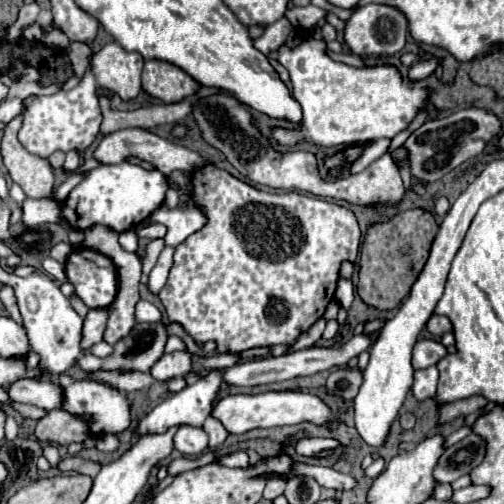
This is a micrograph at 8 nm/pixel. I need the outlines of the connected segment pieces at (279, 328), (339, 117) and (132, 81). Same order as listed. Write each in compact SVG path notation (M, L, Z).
M207 165L199 171L193 173L193 199L205 207L205 217L207 217L207 225L193 233L185 243L181 243L175 251L175 263L173 269L169 273L169 281L167 285L161 289L159 299L165 305L167 317L171 323L177 323L185 329L185 333L189 337L193 337L195 343L205 343L205 341L215 341L217 349L215 355L223 355L223 353L241 353L253 347L269 347L269 345L293 345L301 333L309 331L309 327L323 317L327 305L335 299L335 287L337 287L337 279L339 279L339 267L341 261L355 261L357 251L359 251L359 243L361 243L361 231L357 225L357 219L353 215L353 211L349 211L347 207L341 207L337 203L329 203L325 199L319 197L309 197L297 191L291 193L269 193L263 189L255 189L251 185L247 185L245 181L229 175L227 171L215 167L215 165Z
M303 35L295 47L281 45L277 49L277 61L289 71L291 95L299 101L303 119L291 129L273 127L273 139L279 145L291 147L301 141L315 143L319 147L341 147L353 143L369 143L381 137L395 137L403 131L423 109L427 101L427 89L401 79L399 71L389 65L381 67L351 67L333 61L327 55L327 45L313 35Z
M105 43L91 57L91 73L97 83L121 99L135 99L141 91L141 69L143 57L139 53L129 53L117 43Z

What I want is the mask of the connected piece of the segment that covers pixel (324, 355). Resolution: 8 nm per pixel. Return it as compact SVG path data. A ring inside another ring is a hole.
M359 333L353 335L345 345L341 347L331 347L331 349L303 349L303 351L295 351L289 355L281 355L281 357L263 357L263 359L249 359L249 361L239 361L235 367L223 369L223 379L229 385L237 385L237 387L249 387L249 385L263 385L263 383L277 383L277 381L287 381L293 377L301 377L301 375L315 375L319 371L327 371L331 367L339 367L339 365L347 365L349 359L357 357L363 351L369 351L371 345L375 343L373 333Z

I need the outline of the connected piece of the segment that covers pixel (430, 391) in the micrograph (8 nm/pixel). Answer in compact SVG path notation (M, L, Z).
M427 367L427 369L415 371L415 383L413 383L413 395L415 395L415 399L417 401L431 399L435 395L437 379L439 379L437 367Z

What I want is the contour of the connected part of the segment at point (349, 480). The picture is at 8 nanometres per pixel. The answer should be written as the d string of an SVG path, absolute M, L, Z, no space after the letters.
M295 461L287 473L287 479L291 477L299 477L299 475L305 475L305 477L313 477L321 487L327 487L327 489L335 489L335 491L343 491L343 489L353 489L355 487L355 479L351 475L345 475L345 473L339 473L331 467L321 467L321 465L307 465L307 463L301 463L301 461Z

